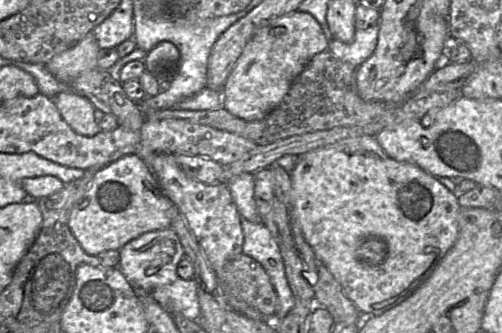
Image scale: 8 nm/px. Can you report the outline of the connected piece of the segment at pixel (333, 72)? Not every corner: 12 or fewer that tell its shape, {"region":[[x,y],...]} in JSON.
{"region":[[312,58],[265,118],[164,109],[264,145],[370,123],[399,105],[363,100],[356,66]]}

